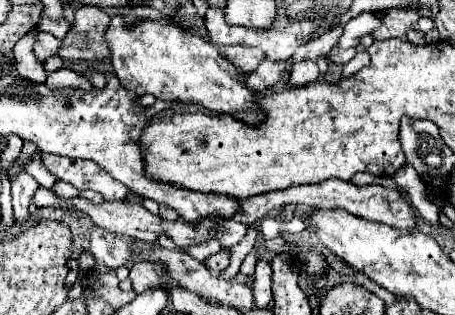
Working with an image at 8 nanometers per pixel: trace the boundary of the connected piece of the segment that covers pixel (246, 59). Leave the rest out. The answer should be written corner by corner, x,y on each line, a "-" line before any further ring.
219,46
219,50
227,58
233,58
233,62
237,62
237,68
243,70
243,72
253,72
265,60
265,52
257,50
257,48
247,48
247,46

